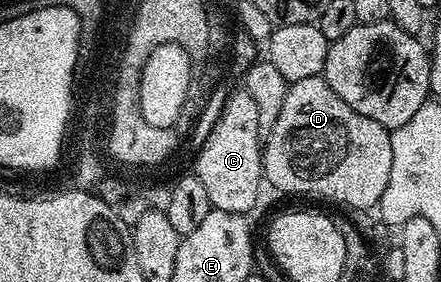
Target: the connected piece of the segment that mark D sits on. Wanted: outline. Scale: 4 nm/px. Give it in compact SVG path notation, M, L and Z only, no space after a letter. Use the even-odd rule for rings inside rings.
M321 76L290 83L285 92L285 104L281 104L281 116L277 124L265 135L263 146L263 176L266 185L283 194L304 194L307 198L324 198L351 210L367 210L378 207L381 196L389 184L389 172L393 172L393 144L391 131L361 116Z

